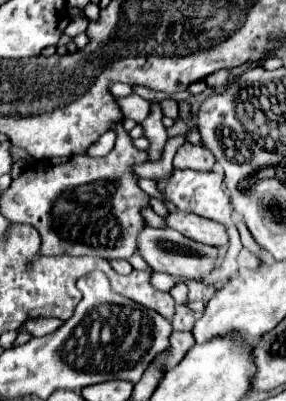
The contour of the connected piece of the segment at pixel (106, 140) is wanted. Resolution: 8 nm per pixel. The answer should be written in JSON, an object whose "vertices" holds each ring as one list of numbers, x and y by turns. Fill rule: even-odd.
{"vertices":[[110,130,103,134,96,143,90,146,90,148,85,154,91,157,106,156,113,149,115,140,116,133]]}

